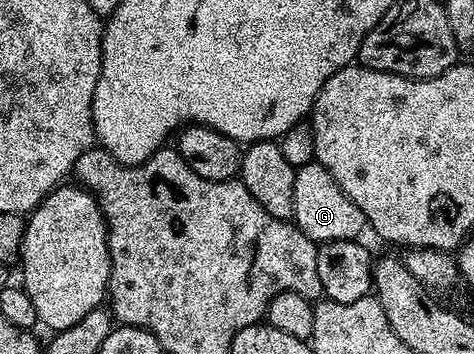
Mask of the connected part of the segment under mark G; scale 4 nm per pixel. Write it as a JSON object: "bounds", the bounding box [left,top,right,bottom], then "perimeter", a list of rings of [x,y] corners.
{"bounds":[291,161,367,244],"perimeter":[[[316,161],[296,169],[291,218],[295,227],[316,244],[358,239],[359,233],[367,226],[367,218],[361,208],[357,208],[357,204],[353,204],[353,200],[349,200],[349,196],[341,192],[337,180],[333,180],[327,169]]]}

